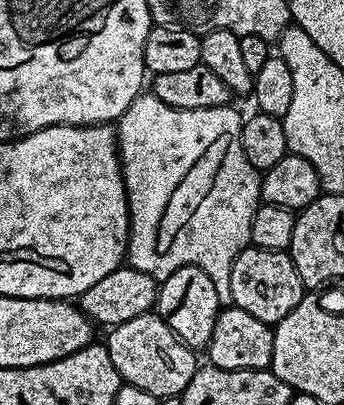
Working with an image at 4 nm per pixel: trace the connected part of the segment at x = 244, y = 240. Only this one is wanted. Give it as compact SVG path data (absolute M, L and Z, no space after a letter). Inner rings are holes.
M151 91L141 92L126 107L118 122L120 169L124 172L124 189L128 193L127 264L157 279L169 277L178 267L202 267L214 279L221 306L232 305L230 267L242 250L249 248L250 227L262 202L261 174L242 151L240 126L242 116L231 104L209 109L186 111L162 103Z

